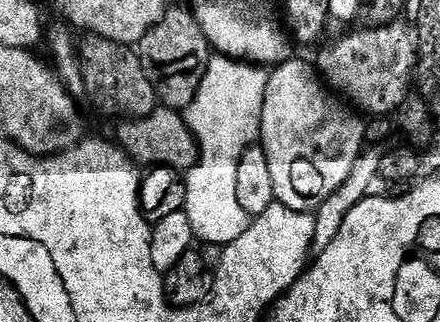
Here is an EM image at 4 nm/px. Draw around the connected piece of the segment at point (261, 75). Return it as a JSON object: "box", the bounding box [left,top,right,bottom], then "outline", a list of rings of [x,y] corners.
{"box":[183,54,269,246],"outline":[[[217,54],[210,59],[203,82],[191,106],[184,109],[185,122],[197,139],[199,155],[196,164],[188,169],[185,176],[187,198],[183,211],[187,218],[191,218],[193,235],[198,241],[222,246],[230,244],[235,242],[235,238],[239,238],[239,234],[243,234],[243,230],[247,230],[251,222],[247,210],[243,210],[243,206],[239,206],[239,198],[235,198],[235,177],[239,174],[239,158],[243,158],[248,148],[258,143],[261,135],[261,115],[268,81],[269,72],[264,67],[240,60],[230,60],[227,56]]]}

